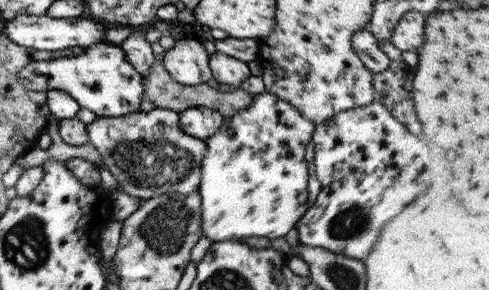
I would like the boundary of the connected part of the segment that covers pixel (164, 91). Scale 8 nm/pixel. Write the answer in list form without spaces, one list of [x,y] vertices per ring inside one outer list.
[[[160,60],[152,63],[152,67],[148,69],[148,75],[140,74],[140,76],[142,76],[142,88],[144,88],[143,97],[152,101],[155,108],[158,109],[170,109],[170,111],[179,112],[184,109],[200,106],[201,108],[209,108],[217,111],[222,118],[228,118],[237,113],[238,110],[248,108],[248,105],[252,102],[252,98],[254,98],[252,94],[246,93],[242,89],[224,92],[214,89],[206,83],[194,86],[180,85],[169,76],[169,73],[163,68]]]

